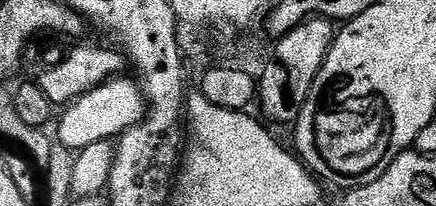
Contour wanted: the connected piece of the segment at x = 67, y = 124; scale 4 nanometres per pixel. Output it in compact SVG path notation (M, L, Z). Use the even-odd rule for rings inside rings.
M127 76L113 78L103 85L93 88L85 96L81 96L58 115L59 142L68 146L71 152L89 148L89 144L111 142L118 139L127 130L132 130L137 123L142 122L147 113L147 102L138 81L127 79Z

